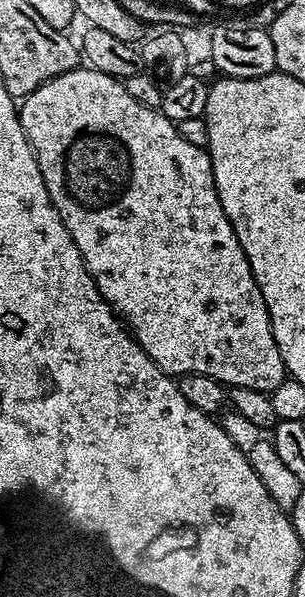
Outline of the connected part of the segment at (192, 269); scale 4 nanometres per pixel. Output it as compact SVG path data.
M89 67L69 69L66 73L61 73L59 77L38 85L36 91L29 93L21 102L20 116L22 129L26 132L26 137L34 149L34 158L38 161L40 175L48 187L48 195L64 227L68 227L68 235L72 235L100 295L121 318L140 348L165 373L171 375L202 373L204 376L210 376L221 382L223 386L252 388L267 395L280 387L282 381L287 380L288 377L286 364L276 347L276 339L272 335L264 295L260 295L260 287L252 275L252 267L240 247L240 239L236 239L236 231L228 215L224 215L224 207L220 207L209 152L188 143L188 139L180 135L177 124L167 119L162 112L136 103L136 99L128 95L125 84L119 78L109 77Z

